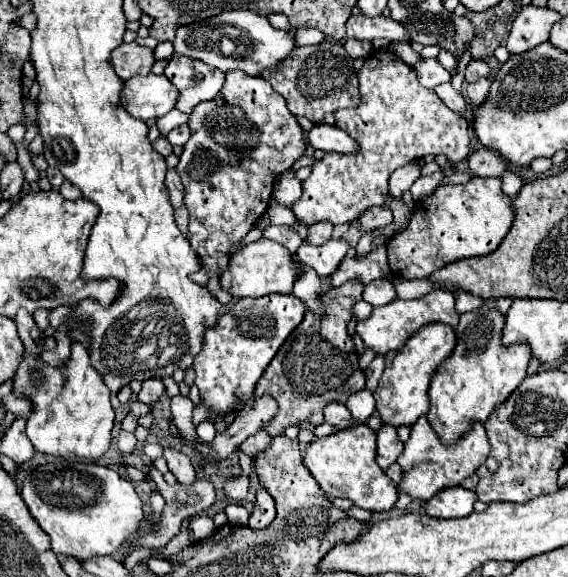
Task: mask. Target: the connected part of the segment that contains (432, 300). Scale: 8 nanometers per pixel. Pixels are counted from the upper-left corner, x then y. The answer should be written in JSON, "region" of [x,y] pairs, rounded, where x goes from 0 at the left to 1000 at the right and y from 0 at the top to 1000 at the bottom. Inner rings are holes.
{"region":[[[761,503],[750,513],[732,516],[732,520],[697,516],[690,527],[658,534],[644,555],[634,555],[627,562],[627,579],[662,614],[680,614],[683,607],[701,607],[736,568],[743,568],[754,558],[782,558],[803,568],[806,555],[810,555],[810,544],[799,534],[799,513],[789,503]]]}

